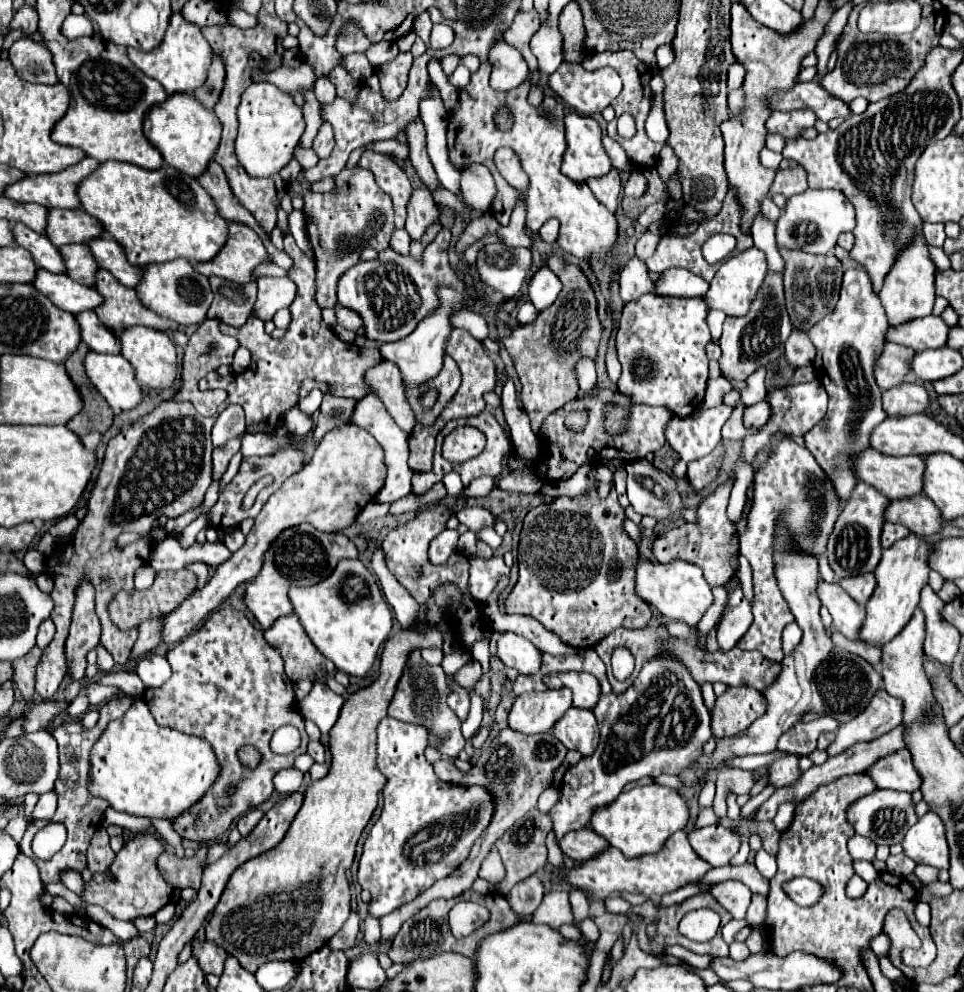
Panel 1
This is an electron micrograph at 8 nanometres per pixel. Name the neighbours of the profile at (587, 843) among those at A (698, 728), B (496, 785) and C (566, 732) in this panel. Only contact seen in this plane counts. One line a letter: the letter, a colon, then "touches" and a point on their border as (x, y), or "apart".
A: touches (573, 830)
B: apart
C: apart

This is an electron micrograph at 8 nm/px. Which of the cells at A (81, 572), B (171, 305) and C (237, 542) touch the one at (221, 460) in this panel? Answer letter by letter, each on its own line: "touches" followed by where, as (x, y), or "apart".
A: touches (212, 463)
B: apart
C: apart

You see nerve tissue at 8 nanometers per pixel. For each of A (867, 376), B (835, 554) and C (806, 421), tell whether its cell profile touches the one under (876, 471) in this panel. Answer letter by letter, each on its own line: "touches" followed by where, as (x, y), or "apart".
A: touches (853, 462)
B: touches (876, 489)
C: apart

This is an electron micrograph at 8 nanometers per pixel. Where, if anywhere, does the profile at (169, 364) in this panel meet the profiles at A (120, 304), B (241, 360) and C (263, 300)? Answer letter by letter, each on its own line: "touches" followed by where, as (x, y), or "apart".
A: touches (146, 327)
B: apart
C: apart

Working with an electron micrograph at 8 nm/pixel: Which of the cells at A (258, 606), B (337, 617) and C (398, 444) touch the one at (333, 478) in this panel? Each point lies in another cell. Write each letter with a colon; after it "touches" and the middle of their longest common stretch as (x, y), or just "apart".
A: touches (288, 530)
B: apart
C: touches (380, 450)

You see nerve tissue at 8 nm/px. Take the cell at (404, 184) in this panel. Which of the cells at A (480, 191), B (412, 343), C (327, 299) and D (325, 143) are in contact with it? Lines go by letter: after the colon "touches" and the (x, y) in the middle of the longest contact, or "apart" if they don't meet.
A: apart
B: apart
C: touches (381, 189)
D: apart

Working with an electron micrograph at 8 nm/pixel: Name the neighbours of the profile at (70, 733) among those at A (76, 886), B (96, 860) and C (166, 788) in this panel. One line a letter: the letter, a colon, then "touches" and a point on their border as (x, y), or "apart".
A: touches (67, 869)
B: touches (88, 846)
C: touches (90, 756)

